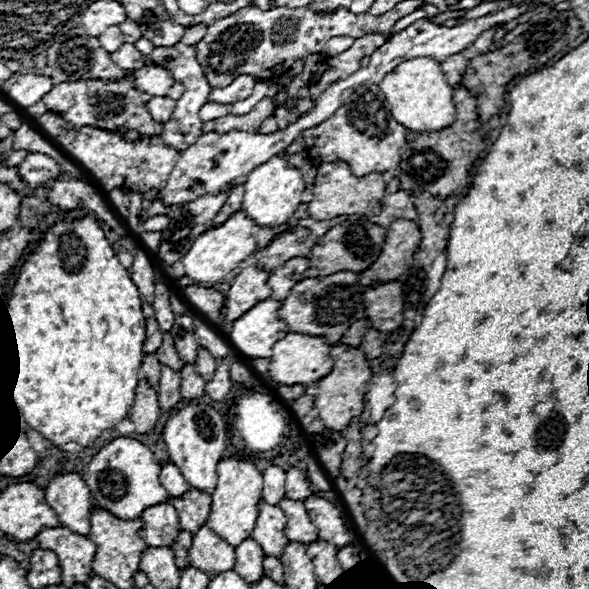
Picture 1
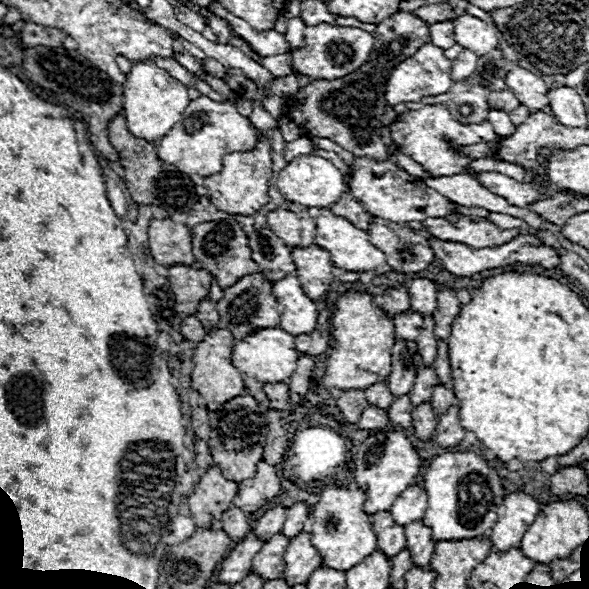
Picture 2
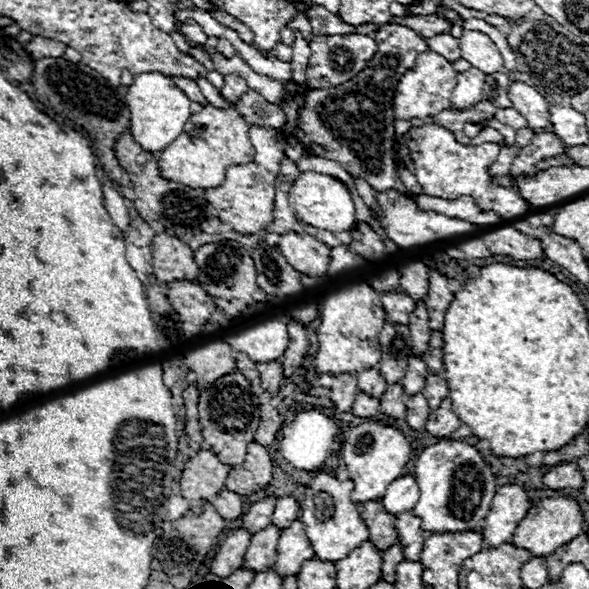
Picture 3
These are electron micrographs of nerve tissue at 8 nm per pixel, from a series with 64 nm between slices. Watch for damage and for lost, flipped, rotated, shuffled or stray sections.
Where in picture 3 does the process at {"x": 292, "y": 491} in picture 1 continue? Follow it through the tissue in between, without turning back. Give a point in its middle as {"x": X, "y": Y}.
{"x": 261, "y": 515}

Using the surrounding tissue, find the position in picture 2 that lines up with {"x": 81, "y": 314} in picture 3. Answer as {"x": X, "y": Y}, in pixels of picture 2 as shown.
{"x": 75, "y": 296}

